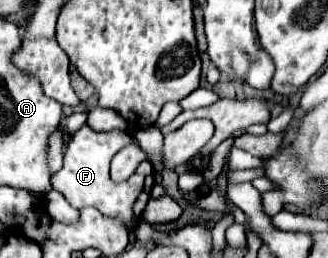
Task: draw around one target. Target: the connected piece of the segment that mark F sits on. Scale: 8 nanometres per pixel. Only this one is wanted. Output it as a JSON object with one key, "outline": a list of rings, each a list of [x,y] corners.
{"outline":[[[83,125],[79,131],[75,131],[69,137],[67,151],[65,151],[65,163],[57,173],[51,175],[51,187],[55,191],[59,191],[69,201],[69,205],[73,205],[75,209],[83,209],[83,207],[91,205],[91,207],[99,209],[103,215],[123,219],[127,223],[127,227],[131,229],[141,219],[143,209],[145,209],[147,201],[151,199],[153,177],[155,177],[153,165],[149,161],[143,161],[131,179],[127,179],[123,183],[111,181],[109,163],[111,163],[113,155],[131,143],[137,143],[133,133],[127,133],[121,129],[103,133],[103,131],[93,131],[89,125]]]}

